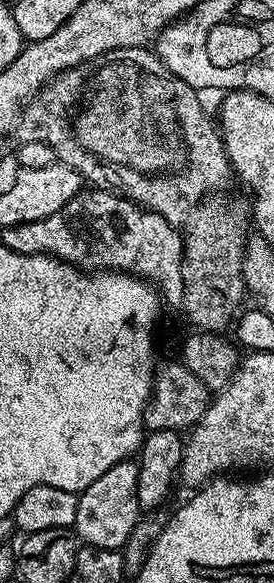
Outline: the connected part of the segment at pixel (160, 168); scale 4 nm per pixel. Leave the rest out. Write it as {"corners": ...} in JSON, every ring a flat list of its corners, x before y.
{"corners":[[125,47,120,49,120,53,109,51,103,55,96,56,89,63,81,63,75,67,69,67,66,71,62,71,51,82,50,87,45,88,33,101,27,102,16,123,16,131,18,127,18,137,16,139,18,143,44,141,48,145,55,147,55,149,60,149,61,162,66,163,72,170,78,171,81,178,91,188,112,191,115,195,132,200,139,207,144,207,148,211,155,211,157,215,165,215,167,217,179,215,179,217,182,217,205,196,202,195,205,191,210,191,213,187,218,187,221,183,226,183,229,179,232,179,230,158,226,155,226,147,222,143,219,128,212,122,211,116,209,119,202,112,202,103,198,99,201,99,199,92,195,91,193,87,190,87,184,81,180,81,180,77,176,77,169,71,158,60,158,56,153,50,146,47]]}

